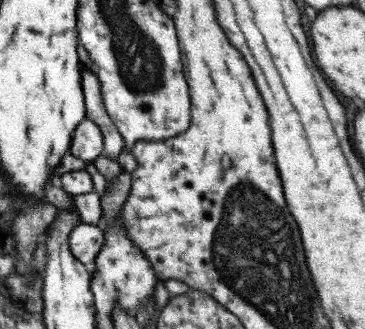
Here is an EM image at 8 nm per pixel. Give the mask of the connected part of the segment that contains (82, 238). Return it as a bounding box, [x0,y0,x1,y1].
[68,223,104,266]

